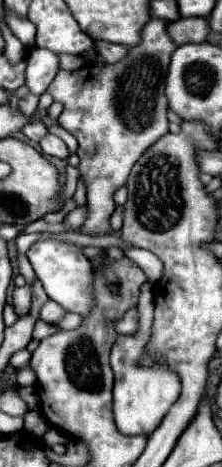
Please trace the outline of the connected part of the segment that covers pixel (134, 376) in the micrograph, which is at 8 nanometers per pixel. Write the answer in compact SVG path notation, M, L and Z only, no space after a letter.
M145 282L139 292L139 314L141 314L141 330L137 336L117 336L111 348L111 368L115 372L115 388L113 388L113 410L115 424L121 434L129 436L149 436L159 426L167 410L179 398L179 378L171 374L171 370L161 364L153 364L153 368L141 368L137 362L145 356L147 336L151 336L153 322L153 284Z

